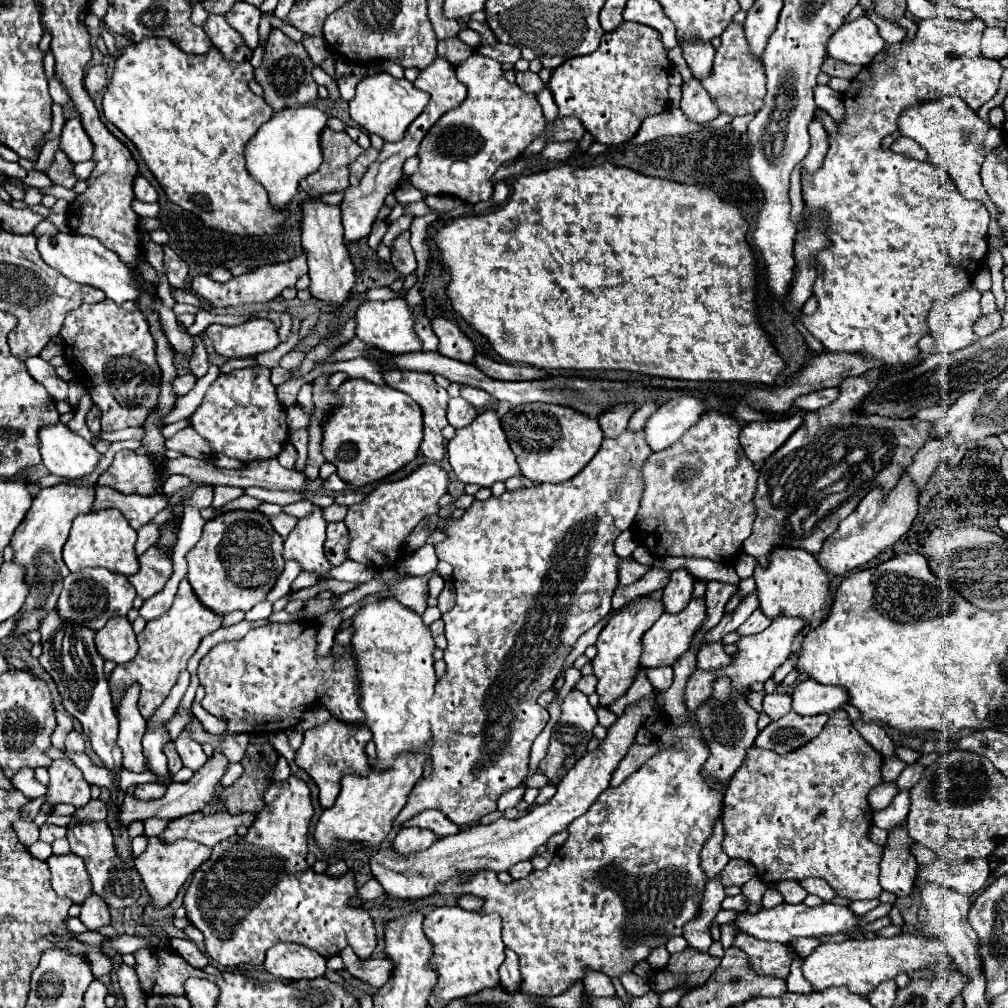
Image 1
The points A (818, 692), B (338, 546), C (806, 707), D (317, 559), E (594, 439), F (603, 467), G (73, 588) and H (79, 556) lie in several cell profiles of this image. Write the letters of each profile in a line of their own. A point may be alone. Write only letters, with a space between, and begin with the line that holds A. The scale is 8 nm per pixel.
A C
B
D
E
F
G
H

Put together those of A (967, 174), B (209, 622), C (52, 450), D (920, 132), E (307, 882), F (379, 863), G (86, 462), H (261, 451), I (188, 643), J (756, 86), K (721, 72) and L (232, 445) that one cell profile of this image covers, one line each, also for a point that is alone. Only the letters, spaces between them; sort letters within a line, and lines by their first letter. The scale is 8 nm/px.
A D
B I
C G
E
F
H L
J K

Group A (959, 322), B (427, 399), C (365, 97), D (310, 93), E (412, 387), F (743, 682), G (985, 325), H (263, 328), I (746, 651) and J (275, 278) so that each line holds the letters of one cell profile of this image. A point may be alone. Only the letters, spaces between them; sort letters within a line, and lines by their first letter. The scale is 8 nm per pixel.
A
B E
C
D
F I
G
H
J

